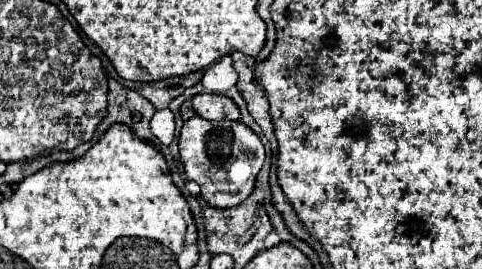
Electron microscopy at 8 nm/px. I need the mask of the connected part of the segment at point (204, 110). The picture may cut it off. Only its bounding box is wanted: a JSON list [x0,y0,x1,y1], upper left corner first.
[192,94,240,120]

